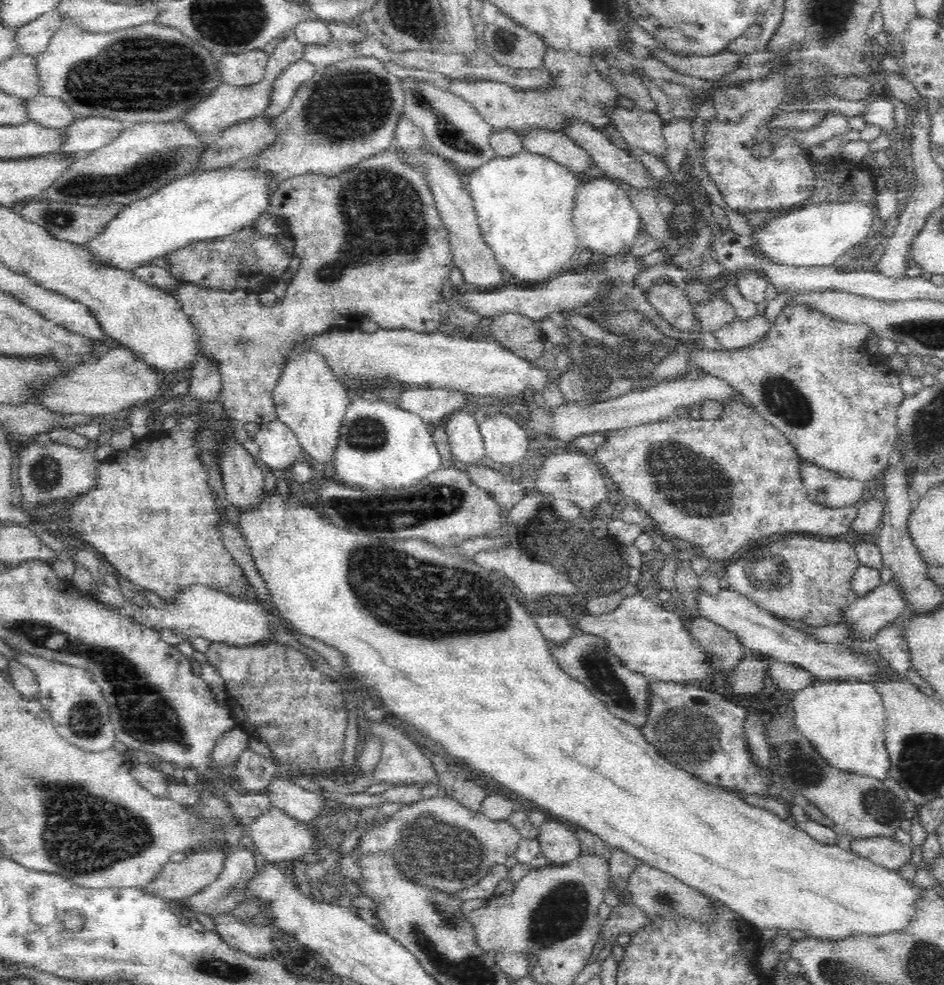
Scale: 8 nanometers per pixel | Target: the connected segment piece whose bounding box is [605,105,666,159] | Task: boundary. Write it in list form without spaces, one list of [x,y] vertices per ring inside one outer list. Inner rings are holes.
[[[614,105],[606,108],[605,116],[619,129],[630,147],[640,147],[658,159],[666,152],[662,118],[656,112],[636,106],[627,108]]]

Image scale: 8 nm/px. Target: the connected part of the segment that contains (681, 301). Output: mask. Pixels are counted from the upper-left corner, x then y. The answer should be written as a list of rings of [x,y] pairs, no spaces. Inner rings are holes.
[[[664,280],[650,290],[644,290],[645,302],[648,302],[660,318],[666,320],[676,330],[689,331],[693,325],[694,308],[685,297],[684,289],[678,284]]]

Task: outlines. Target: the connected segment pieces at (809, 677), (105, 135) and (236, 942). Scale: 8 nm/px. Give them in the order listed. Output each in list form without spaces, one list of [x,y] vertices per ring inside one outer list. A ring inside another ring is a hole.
[[[771,661],[769,673],[778,688],[793,692],[813,686],[818,680],[808,670],[786,661]]]
[[[90,116],[76,119],[68,128],[62,129],[62,142],[56,155],[72,157],[78,152],[94,152],[112,140],[116,140],[126,128],[119,120]]]
[[[231,912],[212,920],[216,925],[216,934],[232,947],[242,949],[252,957],[268,959],[268,956],[274,956],[274,952],[270,952],[270,948],[274,948],[274,926],[271,924],[260,926],[253,917],[250,922],[246,922],[246,918],[235,918]]]

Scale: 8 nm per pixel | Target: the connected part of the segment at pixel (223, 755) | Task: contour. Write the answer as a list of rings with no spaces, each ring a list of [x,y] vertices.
[[[235,725],[228,732],[224,733],[217,741],[212,761],[216,766],[226,766],[238,760],[248,748],[248,743],[251,740],[250,733],[246,732],[244,728]]]

